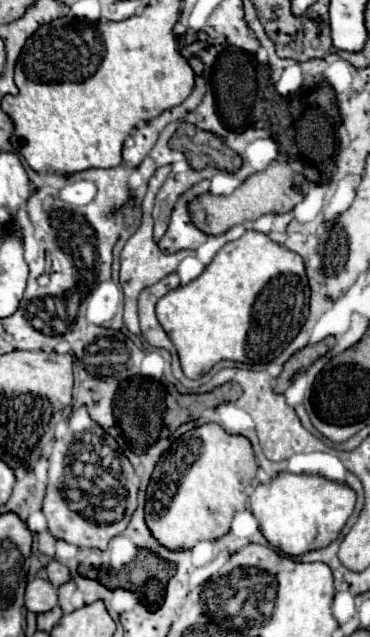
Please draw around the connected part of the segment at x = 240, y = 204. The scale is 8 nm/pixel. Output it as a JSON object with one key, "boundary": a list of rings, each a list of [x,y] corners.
{"boundary":[[[273,161],[267,169],[247,177],[231,195],[221,197],[203,193],[195,197],[189,203],[189,211],[191,211],[191,221],[195,223],[197,229],[201,229],[207,235],[221,235],[231,227],[255,221],[265,213],[287,213],[295,205],[297,205],[297,187],[291,181],[291,169],[287,165],[281,165],[279,161]]]}

